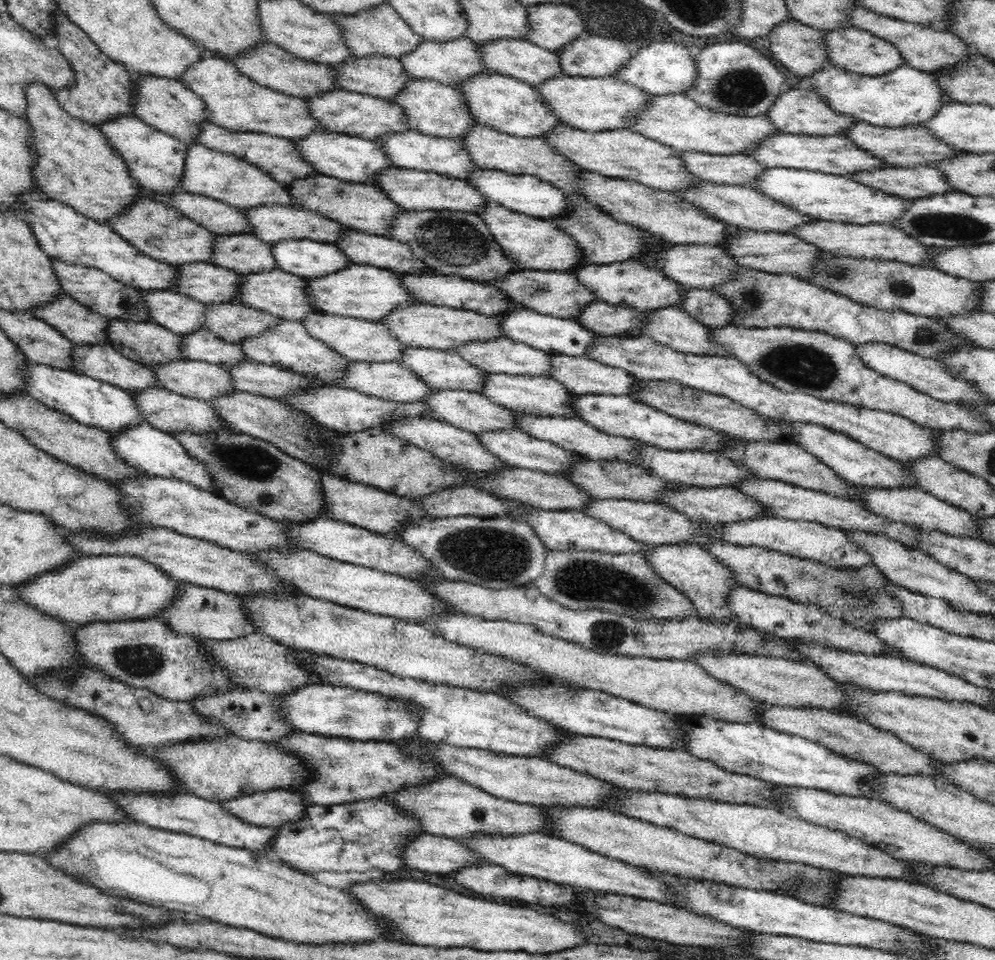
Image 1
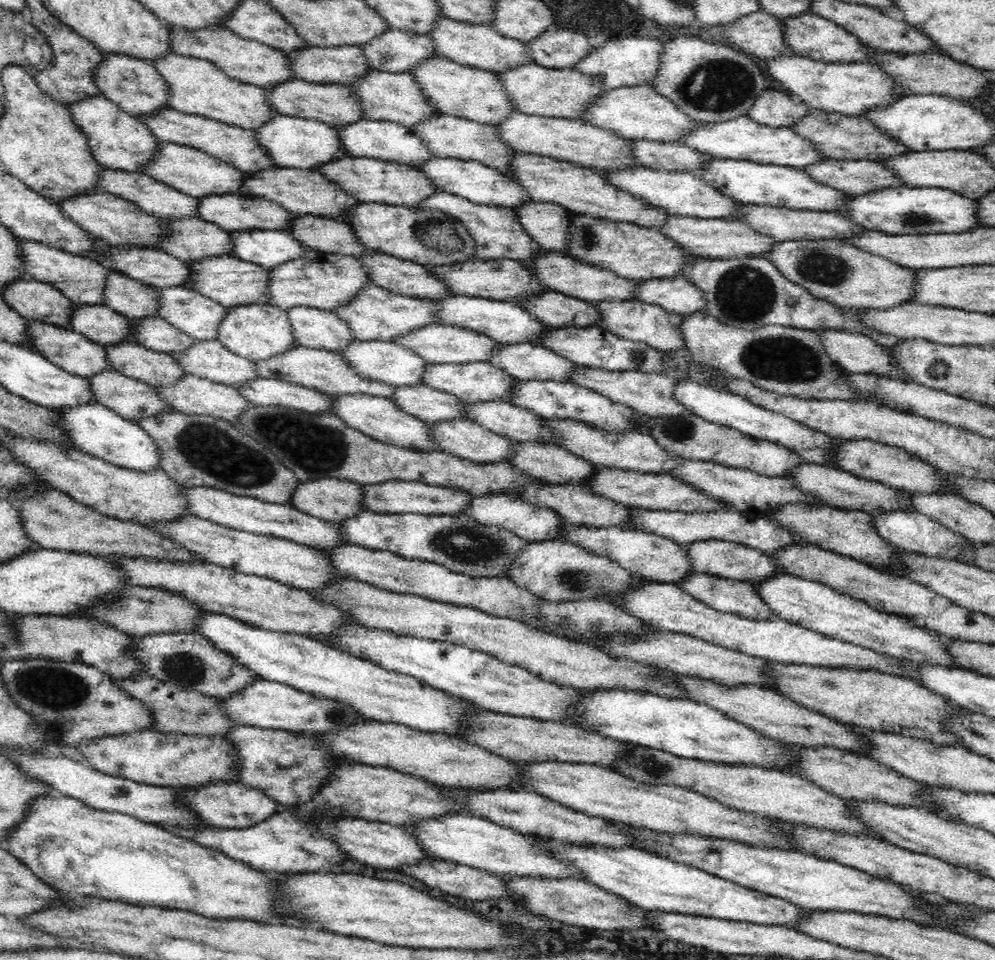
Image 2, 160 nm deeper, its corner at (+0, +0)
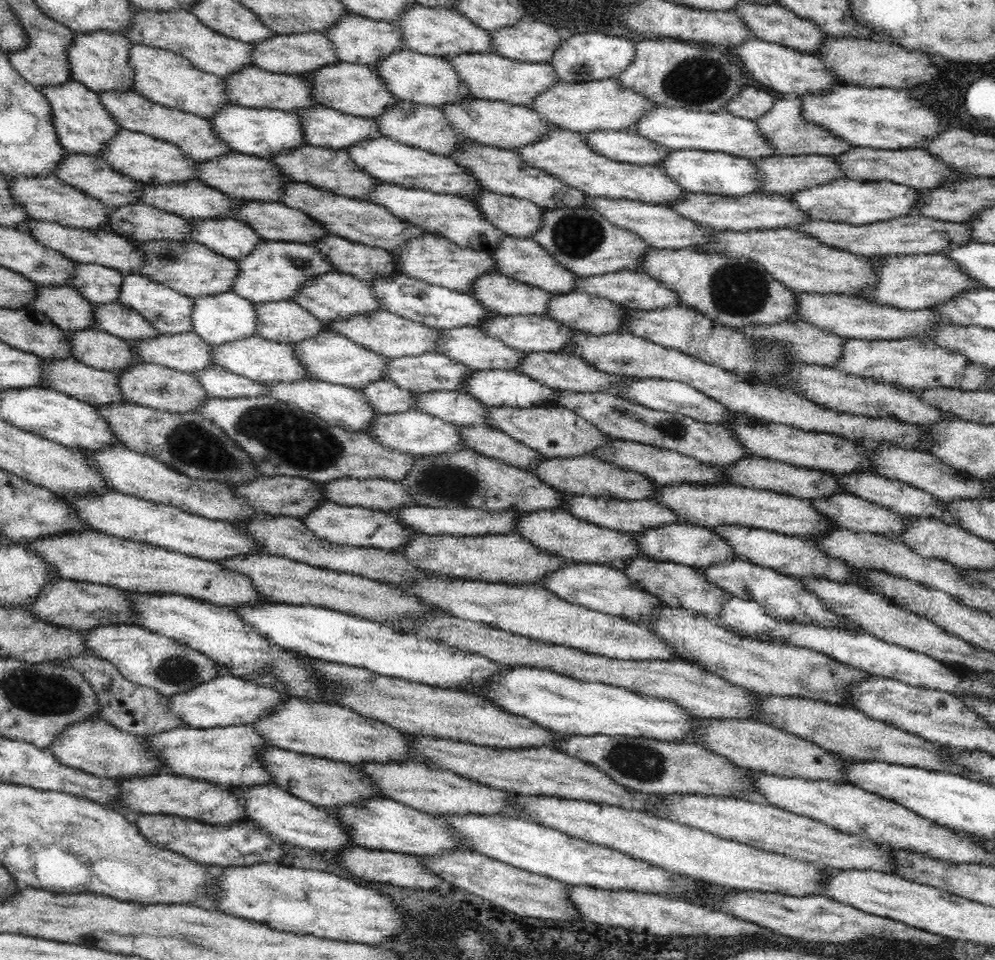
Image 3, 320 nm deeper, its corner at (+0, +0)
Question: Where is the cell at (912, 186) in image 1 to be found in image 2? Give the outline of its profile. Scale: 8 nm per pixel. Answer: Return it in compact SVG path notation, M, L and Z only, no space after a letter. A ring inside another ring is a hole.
M828 158L806 166L804 171L814 182L854 197L881 188L907 186L894 171L871 160Z

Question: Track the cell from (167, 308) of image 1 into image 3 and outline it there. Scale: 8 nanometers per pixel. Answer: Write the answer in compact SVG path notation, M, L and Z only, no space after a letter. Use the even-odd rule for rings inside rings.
M78 263L69 282L92 305L116 302L122 272L98 263Z

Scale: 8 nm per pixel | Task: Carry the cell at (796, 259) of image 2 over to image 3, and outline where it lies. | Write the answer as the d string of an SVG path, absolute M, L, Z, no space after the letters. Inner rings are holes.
M789 228L744 232L716 230L709 243L706 243L700 251L715 252L720 256L732 258L748 258L762 264L774 280L785 284L792 291L855 296L860 291L877 285L877 274L873 271L873 264L867 261L867 257L840 248L832 248L822 244L817 238L794 232Z

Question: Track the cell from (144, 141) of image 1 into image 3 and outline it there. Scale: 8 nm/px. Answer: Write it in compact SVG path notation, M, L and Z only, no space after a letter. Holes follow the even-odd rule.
M74 79L57 85L37 87L37 89L49 102L56 138L68 153L99 156L97 152L101 153L115 134L122 129L103 107L97 94Z

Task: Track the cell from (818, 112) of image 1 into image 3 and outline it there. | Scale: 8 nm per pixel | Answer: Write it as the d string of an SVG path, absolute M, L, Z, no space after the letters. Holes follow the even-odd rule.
M748 85L741 88L741 91L726 103L724 110L734 116L755 121L772 108L774 101L776 99L774 100L768 92Z

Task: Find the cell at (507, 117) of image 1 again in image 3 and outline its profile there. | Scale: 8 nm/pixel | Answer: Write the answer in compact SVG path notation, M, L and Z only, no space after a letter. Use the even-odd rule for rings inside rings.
M400 49L370 66L379 74L390 94L402 101L410 101L440 108L446 103L455 103L472 97L465 82L461 82L451 64L443 57L425 55L410 49Z

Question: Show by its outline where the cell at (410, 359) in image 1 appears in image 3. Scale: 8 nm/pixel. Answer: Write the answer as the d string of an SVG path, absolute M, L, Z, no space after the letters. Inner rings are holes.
M322 332L319 335L290 344L297 359L303 364L310 379L317 379L329 384L340 384L358 389L376 380L386 379L390 358L366 350L363 346L348 340L345 336L333 332Z

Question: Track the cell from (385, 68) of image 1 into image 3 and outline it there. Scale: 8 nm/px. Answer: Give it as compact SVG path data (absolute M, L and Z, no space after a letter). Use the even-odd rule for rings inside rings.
M304 32L304 34L280 35L266 37L252 45L251 60L253 65L270 72L289 75L302 75L318 70L328 63L337 63L333 44L318 32Z

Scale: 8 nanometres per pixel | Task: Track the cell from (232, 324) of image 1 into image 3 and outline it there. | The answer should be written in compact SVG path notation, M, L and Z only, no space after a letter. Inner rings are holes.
M122 273L117 301L138 312L146 322L162 334L176 334L193 331L191 312L193 300L190 296L176 292L163 284L154 282L138 273Z

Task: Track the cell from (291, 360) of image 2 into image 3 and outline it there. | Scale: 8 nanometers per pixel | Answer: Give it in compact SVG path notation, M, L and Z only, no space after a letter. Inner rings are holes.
M256 335L240 340L233 340L229 343L211 345L213 353L211 360L218 367L226 369L239 376L258 383L294 382L294 380L312 380L308 377L303 364L297 359L294 349L288 343L278 343L273 340L266 340Z

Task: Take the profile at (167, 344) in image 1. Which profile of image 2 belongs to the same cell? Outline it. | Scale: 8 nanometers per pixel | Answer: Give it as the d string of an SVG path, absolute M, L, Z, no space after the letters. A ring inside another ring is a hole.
M74 305L69 328L83 334L100 345L131 341L129 328L133 325L130 318L108 308L106 305Z

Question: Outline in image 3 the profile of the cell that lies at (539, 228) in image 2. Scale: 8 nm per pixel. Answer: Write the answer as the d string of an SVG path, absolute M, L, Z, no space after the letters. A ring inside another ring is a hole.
M486 189L470 201L479 208L486 220L505 234L530 239L542 228L544 208L530 200Z

